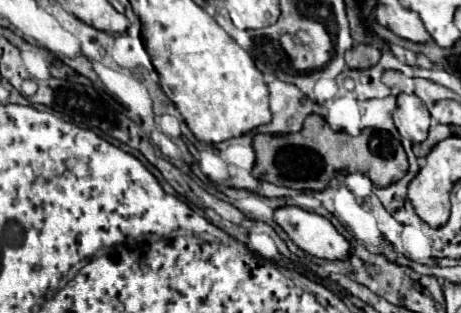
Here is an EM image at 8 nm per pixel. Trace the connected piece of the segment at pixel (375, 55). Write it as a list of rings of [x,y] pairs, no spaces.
[[[355,44],[349,52],[345,52],[345,62],[349,68],[369,68],[379,60],[381,52],[369,44]]]

